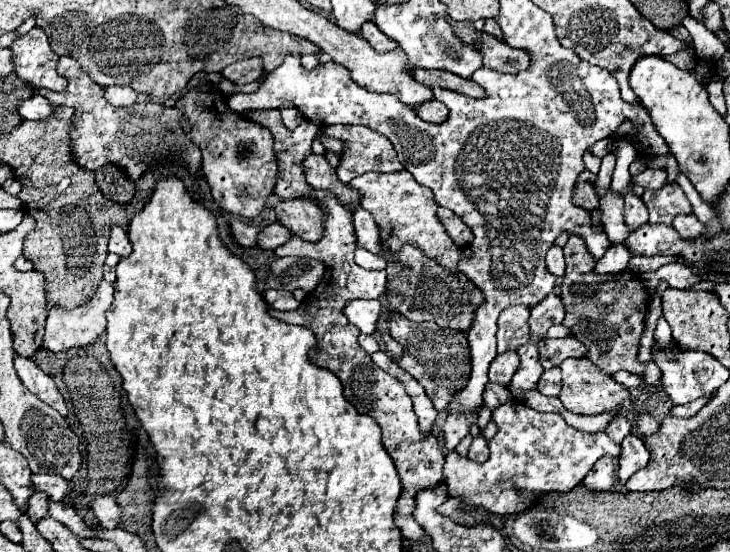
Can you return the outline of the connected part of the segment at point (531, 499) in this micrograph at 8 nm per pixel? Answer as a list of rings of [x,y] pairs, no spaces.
[[[511,399],[505,405],[499,405],[493,409],[493,421],[499,425],[497,435],[489,441],[491,455],[485,463],[473,463],[467,457],[461,457],[459,453],[451,451],[445,457],[443,467],[443,481],[449,487],[451,497],[459,497],[469,509],[483,507],[491,515],[507,517],[507,515],[519,515],[525,509],[533,507],[545,493],[567,493],[579,483],[583,483],[585,475],[591,471],[593,463],[601,459],[605,453],[617,453],[619,445],[613,443],[607,433],[583,433],[565,423],[565,419],[557,413],[539,413],[527,405],[523,405],[517,399]]]

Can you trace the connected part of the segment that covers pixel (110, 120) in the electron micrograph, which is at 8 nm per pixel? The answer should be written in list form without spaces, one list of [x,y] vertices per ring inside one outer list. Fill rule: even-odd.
[[[59,57],[57,73],[67,79],[67,87],[61,93],[39,89],[37,93],[51,101],[55,107],[65,105],[75,109],[71,147],[69,153],[73,161],[89,171],[99,171],[103,165],[111,163],[123,169],[125,177],[137,183],[147,171],[157,169],[165,163],[185,167],[193,177],[201,177],[201,151],[187,137],[183,127],[183,113],[179,109],[167,109],[159,103],[135,103],[131,107],[113,107],[103,97],[103,87],[93,83],[89,75],[71,57]]]

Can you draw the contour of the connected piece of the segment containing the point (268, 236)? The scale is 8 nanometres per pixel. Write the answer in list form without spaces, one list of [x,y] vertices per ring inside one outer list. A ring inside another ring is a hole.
[[[273,223],[273,225],[265,227],[265,229],[261,229],[261,233],[259,233],[259,237],[257,237],[257,247],[263,249],[263,251],[275,249],[275,247],[283,245],[289,237],[291,237],[289,229],[285,229],[285,227],[279,225],[279,223]]]

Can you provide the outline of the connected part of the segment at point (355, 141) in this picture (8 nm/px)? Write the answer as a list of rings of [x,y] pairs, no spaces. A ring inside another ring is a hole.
[[[329,125],[323,127],[325,135],[331,135],[339,141],[345,143],[345,149],[341,153],[341,163],[337,167],[337,177],[341,183],[349,183],[353,177],[369,173],[369,171],[381,171],[381,173],[395,173],[401,171],[403,165],[397,161],[395,157],[395,149],[391,145],[391,141],[387,141],[383,135],[375,133],[373,129],[365,127],[365,125]]]

